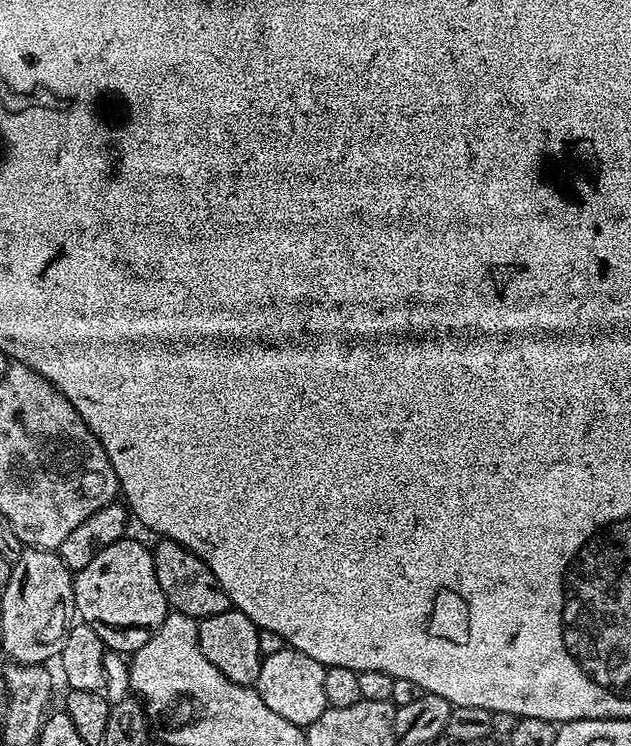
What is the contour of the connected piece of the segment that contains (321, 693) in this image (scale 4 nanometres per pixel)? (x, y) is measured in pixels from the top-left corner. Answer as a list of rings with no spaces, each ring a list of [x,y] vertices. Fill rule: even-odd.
[[[286,646],[278,650],[278,654],[270,654],[261,659],[254,687],[262,702],[266,702],[274,714],[305,729],[310,722],[314,722],[314,718],[319,718],[328,709],[324,670],[325,665],[314,658],[302,654],[297,648]]]

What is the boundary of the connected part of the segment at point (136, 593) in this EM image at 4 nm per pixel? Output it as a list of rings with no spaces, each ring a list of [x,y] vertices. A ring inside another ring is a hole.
[[[131,538],[106,546],[90,566],[75,573],[72,597],[76,600],[75,615],[102,638],[105,649],[121,654],[131,654],[146,646],[170,611],[162,586],[158,586],[158,574],[154,574],[149,545]]]

